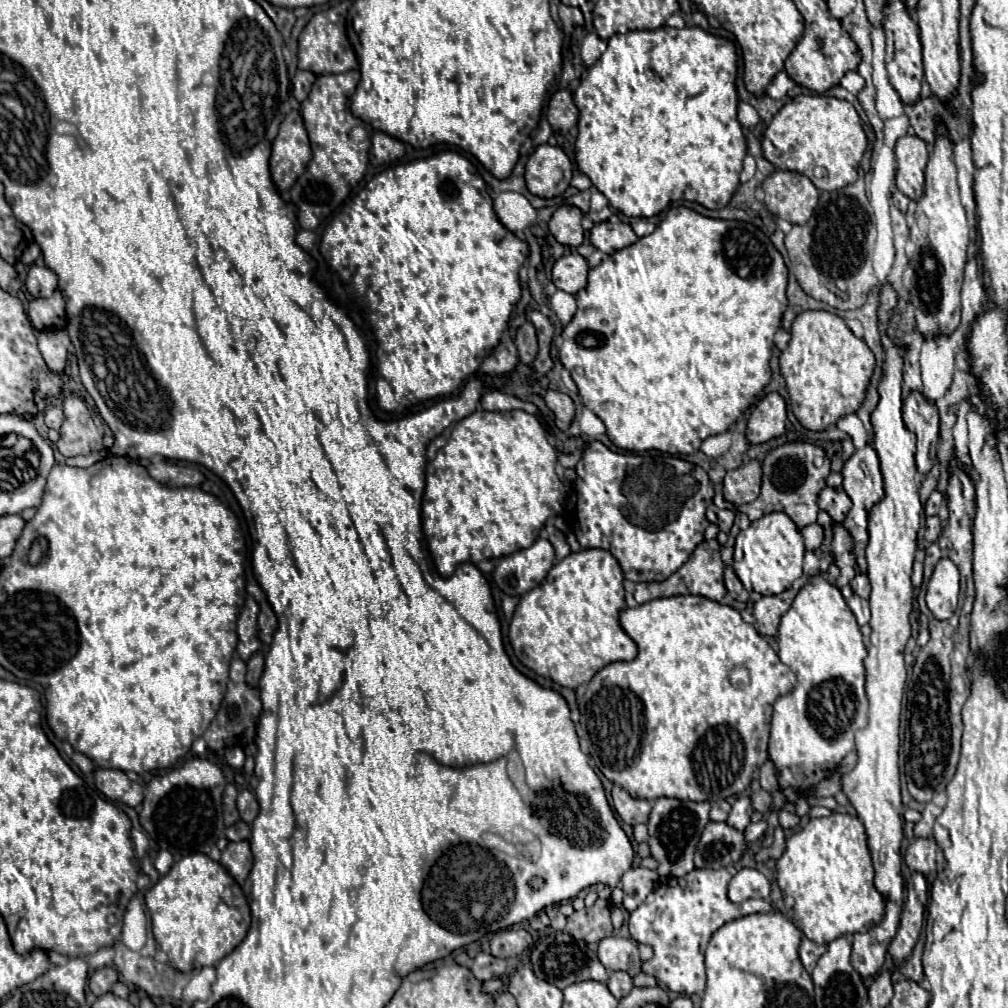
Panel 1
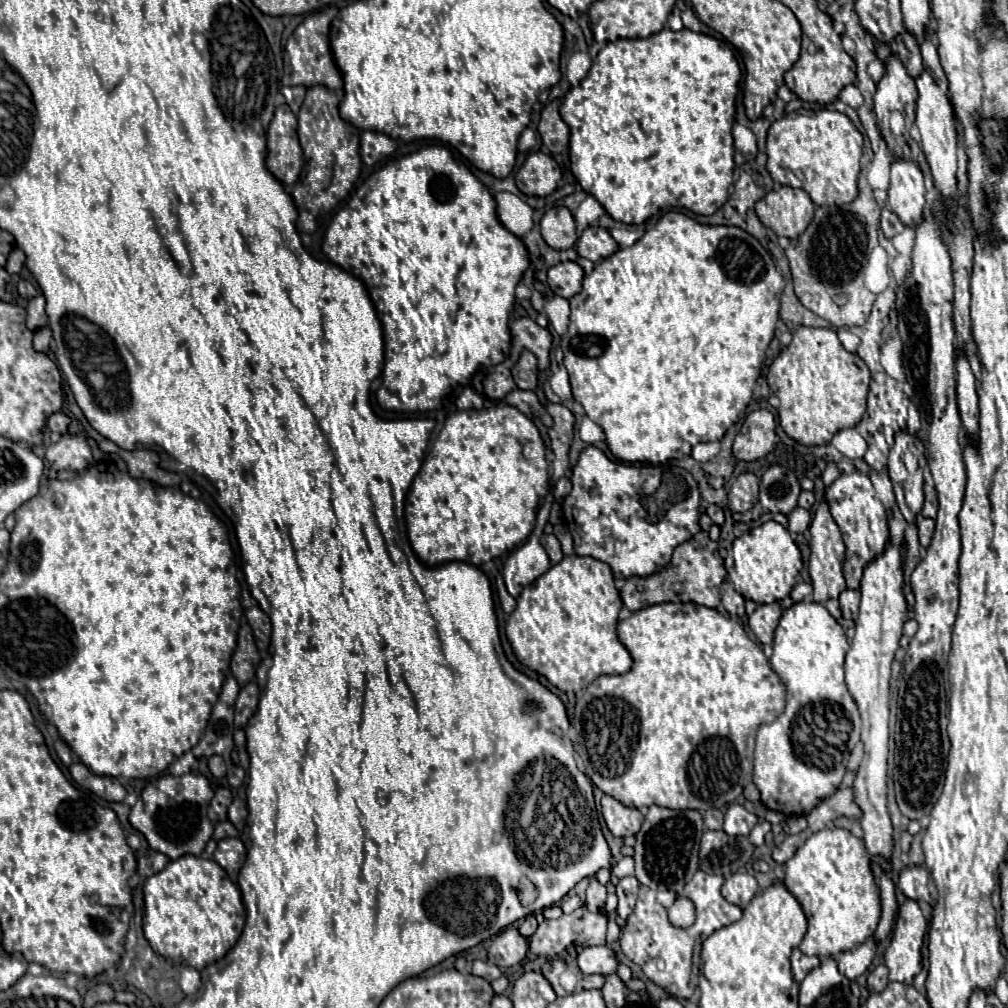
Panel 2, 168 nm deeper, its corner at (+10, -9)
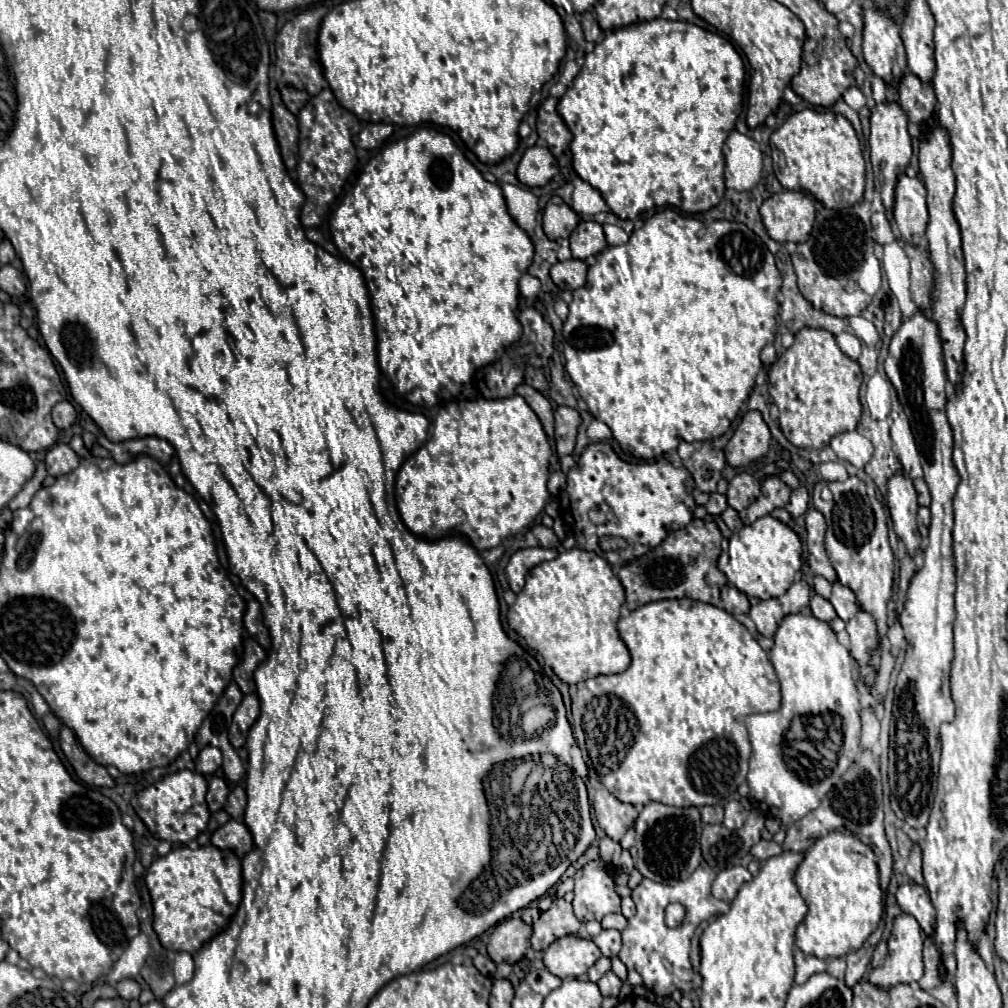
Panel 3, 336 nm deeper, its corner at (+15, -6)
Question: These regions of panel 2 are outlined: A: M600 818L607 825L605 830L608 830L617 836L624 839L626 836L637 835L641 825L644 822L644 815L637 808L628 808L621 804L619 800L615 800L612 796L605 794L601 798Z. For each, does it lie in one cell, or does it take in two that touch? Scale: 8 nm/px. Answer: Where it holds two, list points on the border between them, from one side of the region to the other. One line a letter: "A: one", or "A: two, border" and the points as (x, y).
A: one

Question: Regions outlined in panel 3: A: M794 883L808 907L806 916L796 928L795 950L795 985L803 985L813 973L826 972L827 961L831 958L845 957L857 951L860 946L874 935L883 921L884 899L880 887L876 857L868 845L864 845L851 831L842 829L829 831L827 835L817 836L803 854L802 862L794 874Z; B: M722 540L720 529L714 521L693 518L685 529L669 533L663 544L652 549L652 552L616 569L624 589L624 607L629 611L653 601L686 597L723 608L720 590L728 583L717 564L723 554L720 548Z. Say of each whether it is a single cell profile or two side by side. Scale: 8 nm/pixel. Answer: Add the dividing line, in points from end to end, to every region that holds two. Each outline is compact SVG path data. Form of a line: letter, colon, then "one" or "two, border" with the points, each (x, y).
A: two, border (796, 948), (799, 948), (806, 954), (813, 954), (826, 961)
B: one

